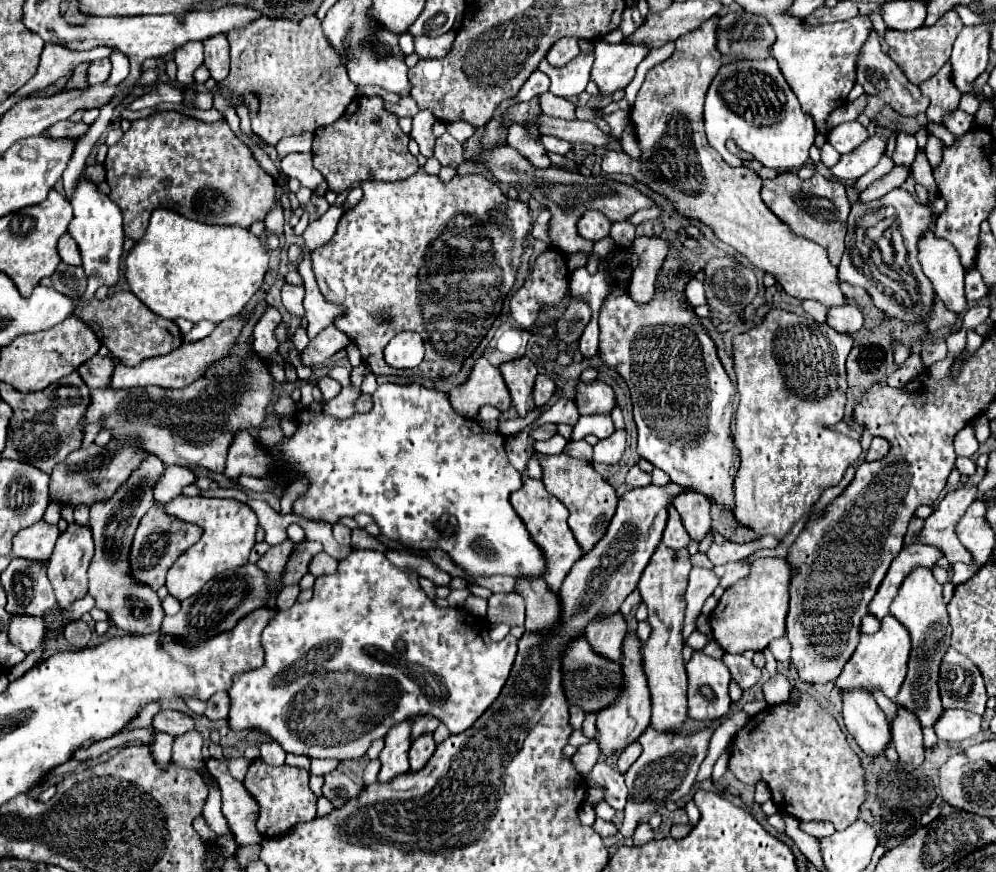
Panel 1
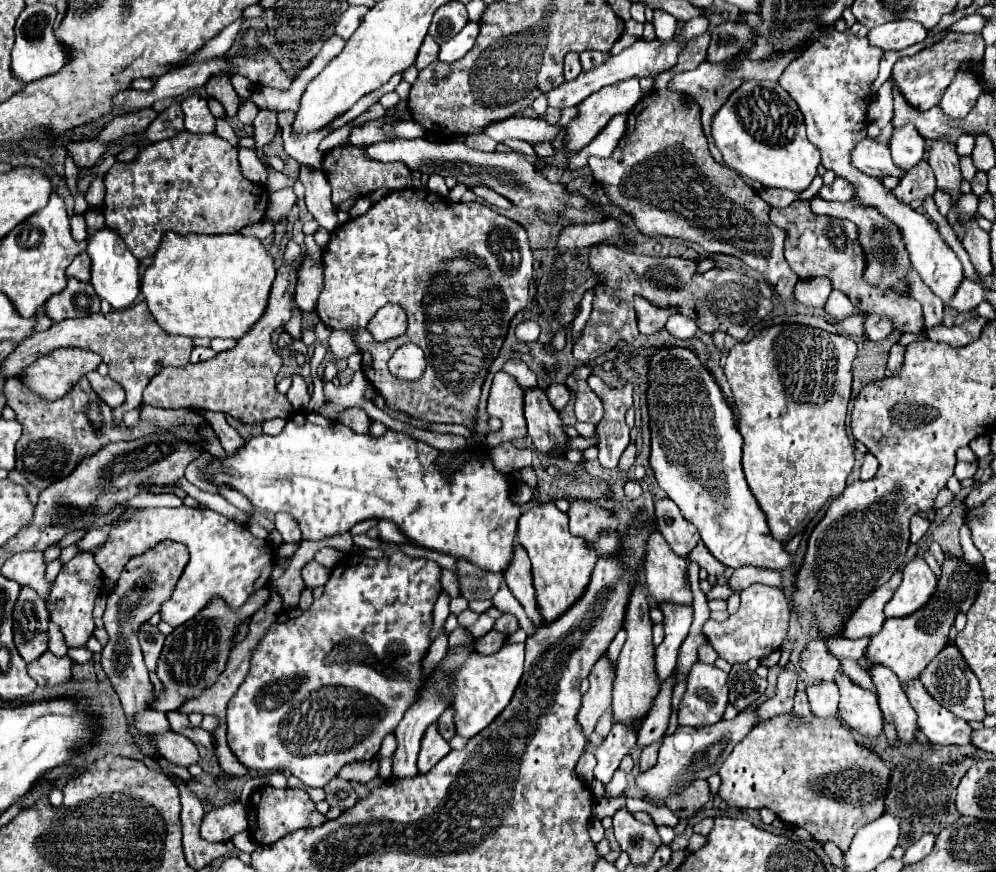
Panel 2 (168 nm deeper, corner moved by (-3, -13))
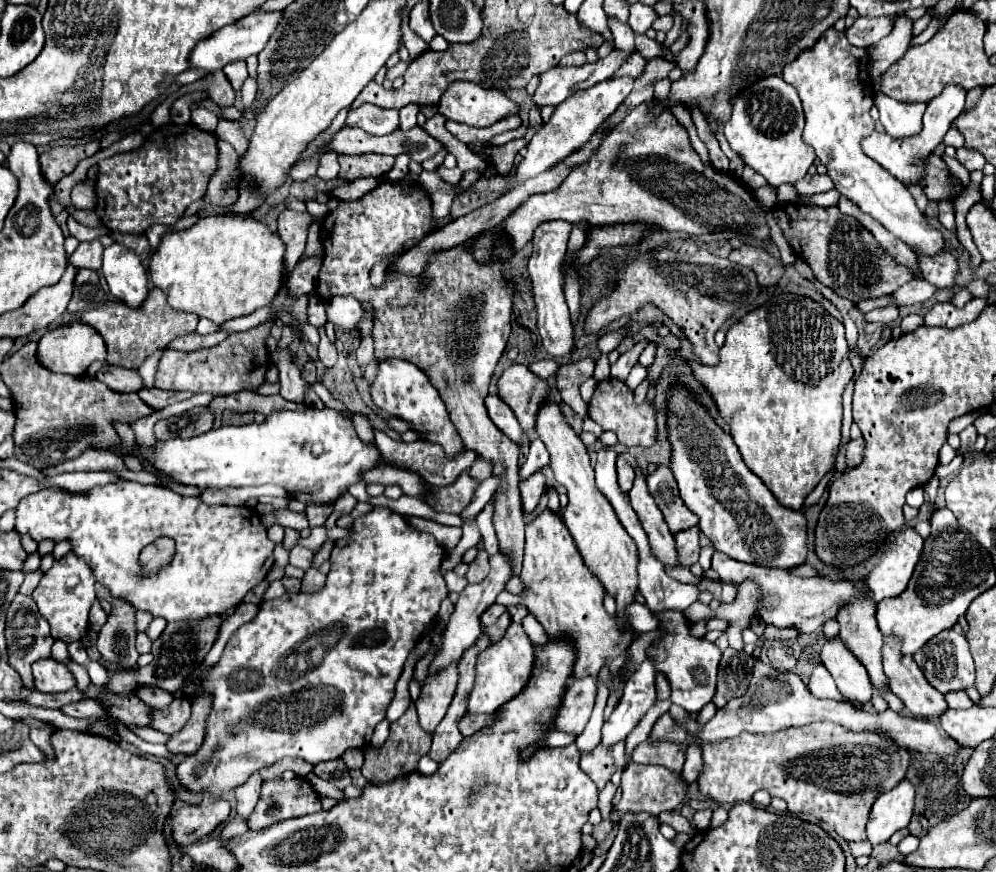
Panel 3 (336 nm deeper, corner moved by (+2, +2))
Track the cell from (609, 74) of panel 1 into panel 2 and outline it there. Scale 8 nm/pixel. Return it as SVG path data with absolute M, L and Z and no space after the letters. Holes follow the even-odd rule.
M638 78L622 80L618 84L606 86L600 92L588 96L582 104L578 104L578 118L572 124L566 126L566 146L570 150L582 150L608 124L608 120L612 116L616 116L616 114L628 114L636 106L636 102L640 102L640 98L642 98L642 90L640 90L640 84L638 84Z

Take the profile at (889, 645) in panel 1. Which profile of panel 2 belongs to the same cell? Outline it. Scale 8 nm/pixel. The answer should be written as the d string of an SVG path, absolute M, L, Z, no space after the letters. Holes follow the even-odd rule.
M946 558L942 566L942 578L938 580L936 596L932 596L930 604L920 608L920 612L914 612L912 616L888 618L882 630L870 638L870 646L858 660L860 668L870 672L870 668L878 664L894 670L902 684L910 684L912 680L916 680L920 672L928 666L928 662L944 648L956 612L966 612L970 608L978 588L980 584L972 584L972 572L968 572L964 562L958 562L956 558Z

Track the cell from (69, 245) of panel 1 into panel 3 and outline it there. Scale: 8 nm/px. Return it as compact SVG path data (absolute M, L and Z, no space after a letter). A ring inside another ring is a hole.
M89 241L89 243L79 243L77 251L69 257L69 263L79 267L79 269L93 269L99 271L103 265L103 245L101 241Z

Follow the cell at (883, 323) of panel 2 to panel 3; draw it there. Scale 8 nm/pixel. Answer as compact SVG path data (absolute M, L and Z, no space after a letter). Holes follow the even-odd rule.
M915 279L915 281L909 281L907 285L903 285L899 291L895 291L895 299L901 307L905 305L915 305L915 303L923 303L927 299L933 297L933 293L937 291L935 285L931 285L929 281L925 279Z

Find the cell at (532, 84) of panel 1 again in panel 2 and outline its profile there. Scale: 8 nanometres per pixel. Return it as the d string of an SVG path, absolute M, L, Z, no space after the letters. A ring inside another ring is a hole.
M698 16L698 18L688 20L688 22L684 24L684 28L682 28L676 36L672 36L670 40L660 40L660 38L644 40L644 38L640 38L640 40L636 40L630 48L622 50L622 52L616 54L616 56L610 56L606 64L602 64L602 66L598 66L598 68L594 68L594 70L590 70L590 72L582 72L576 80L564 82L562 86L552 88L550 92L546 92L548 104L554 106L554 108L568 108L568 106L580 104L580 102L586 100L590 94L594 94L594 92L598 92L600 88L604 88L604 86L608 86L608 84L614 84L614 82L618 82L618 80L632 78L632 76L638 76L638 78L642 78L642 76L652 76L652 78L654 78L656 74L660 74L660 72L664 72L664 70L670 70L670 68L676 64L676 58L680 56L680 52L686 48L686 44L688 44L692 38L702 36L702 34L708 30L708 26L710 26L708 18L706 18L706 16Z

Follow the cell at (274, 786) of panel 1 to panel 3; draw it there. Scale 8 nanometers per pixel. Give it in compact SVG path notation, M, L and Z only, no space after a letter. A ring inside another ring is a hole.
M293 777L291 781L271 779L261 787L261 795L255 811L249 815L249 829L263 829L273 823L303 817L321 811L319 793L305 777Z

